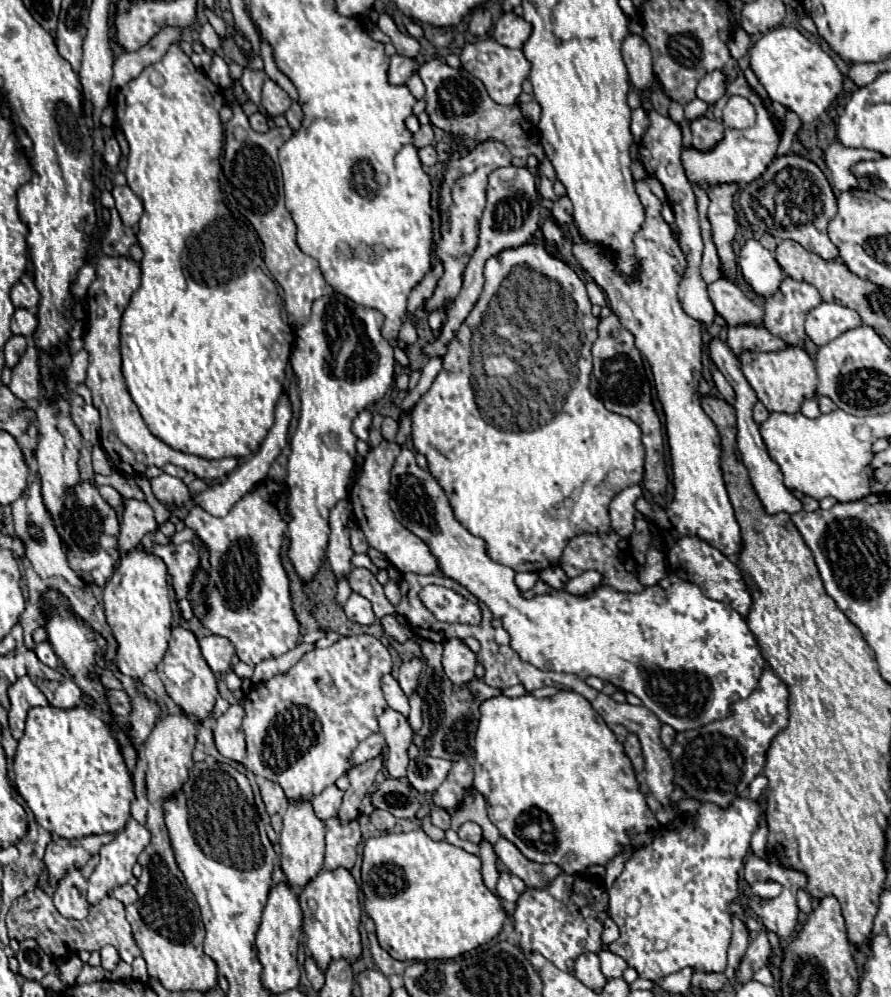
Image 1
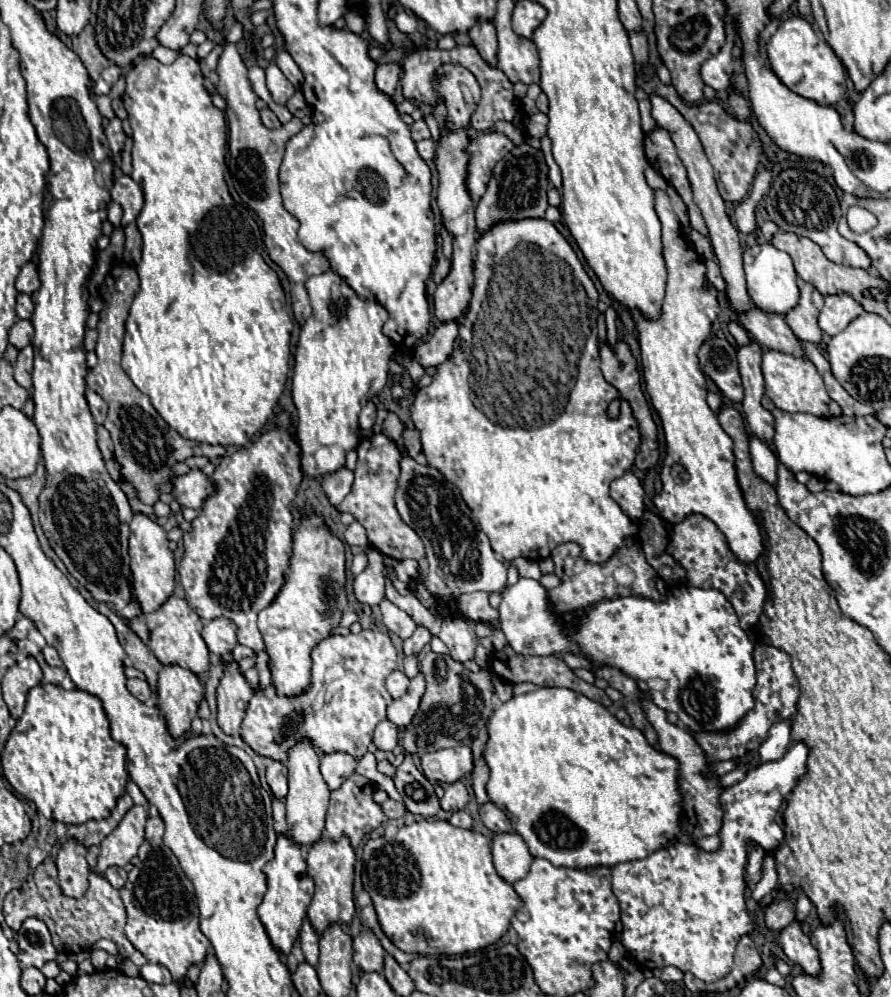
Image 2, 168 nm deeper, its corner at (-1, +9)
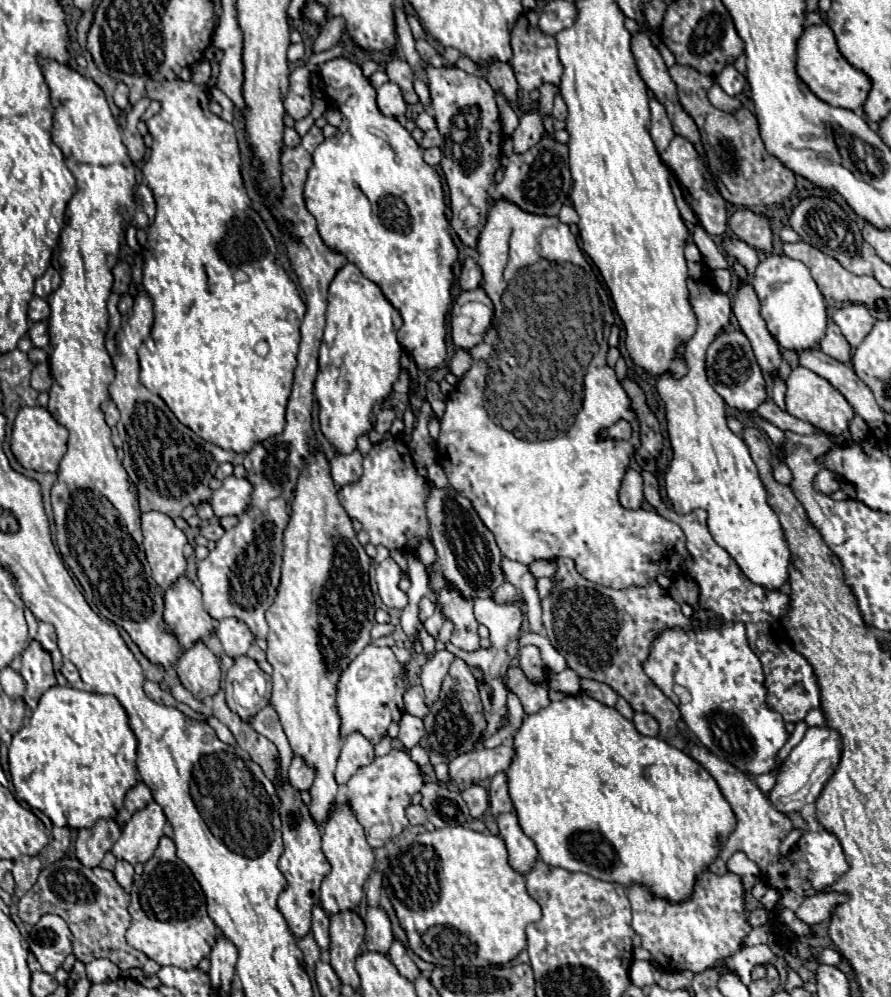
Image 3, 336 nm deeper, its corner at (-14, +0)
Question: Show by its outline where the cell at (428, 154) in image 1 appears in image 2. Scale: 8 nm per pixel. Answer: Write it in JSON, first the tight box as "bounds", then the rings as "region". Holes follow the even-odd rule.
{"bounds":[417,140,435,160],"region":[[[421,140],[417,142],[417,152],[423,160],[431,160],[435,154],[435,142],[433,140]]]}

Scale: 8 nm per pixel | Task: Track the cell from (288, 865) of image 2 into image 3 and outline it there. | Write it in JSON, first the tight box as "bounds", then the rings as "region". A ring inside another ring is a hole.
{"bounds":[278,781,330,937],"region":[[[278,781],[278,795],[280,795],[280,819],[282,819],[282,839],[284,839],[284,853],[278,861],[278,869],[286,879],[286,889],[278,897],[278,909],[284,915],[290,931],[294,937],[306,937],[310,933],[312,909],[320,903],[320,885],[324,877],[330,873],[328,861],[320,849],[320,831],[312,821],[308,807],[298,801],[296,791],[286,781]]]}

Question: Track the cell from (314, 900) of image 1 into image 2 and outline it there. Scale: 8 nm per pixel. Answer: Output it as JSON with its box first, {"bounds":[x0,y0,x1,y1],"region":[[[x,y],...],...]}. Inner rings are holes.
{"bounds":[307,836,355,934],"region":[[[321,836],[315,844],[307,848],[307,870],[315,882],[315,894],[307,908],[307,916],[313,928],[321,934],[329,924],[349,924],[355,914],[353,904],[353,866],[355,852],[349,844],[349,838],[339,838],[337,842]]]}

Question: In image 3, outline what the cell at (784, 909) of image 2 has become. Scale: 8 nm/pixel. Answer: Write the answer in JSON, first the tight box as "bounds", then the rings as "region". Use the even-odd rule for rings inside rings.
{"bounds":[796,893,844,925],"region":[[[816,893],[812,897],[806,897],[806,901],[798,907],[796,917],[806,925],[816,925],[828,919],[832,907],[836,907],[842,901],[844,901],[844,895],[838,895],[838,893]]]}

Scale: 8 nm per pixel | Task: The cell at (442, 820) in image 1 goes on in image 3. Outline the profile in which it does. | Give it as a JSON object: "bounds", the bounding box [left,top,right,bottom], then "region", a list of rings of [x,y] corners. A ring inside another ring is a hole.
{"bounds":[462,785,488,817],"region":[[[472,785],[462,791],[462,799],[466,801],[470,809],[470,817],[482,817],[482,813],[488,809],[488,793],[480,785]]]}

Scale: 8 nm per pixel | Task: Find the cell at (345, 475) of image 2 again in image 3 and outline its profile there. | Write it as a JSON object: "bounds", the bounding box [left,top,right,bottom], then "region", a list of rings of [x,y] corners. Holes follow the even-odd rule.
{"bounds":[330,451,362,487],"region":[[[354,451],[350,455],[334,457],[334,461],[330,463],[330,473],[338,487],[356,483],[362,477],[362,455]]]}

